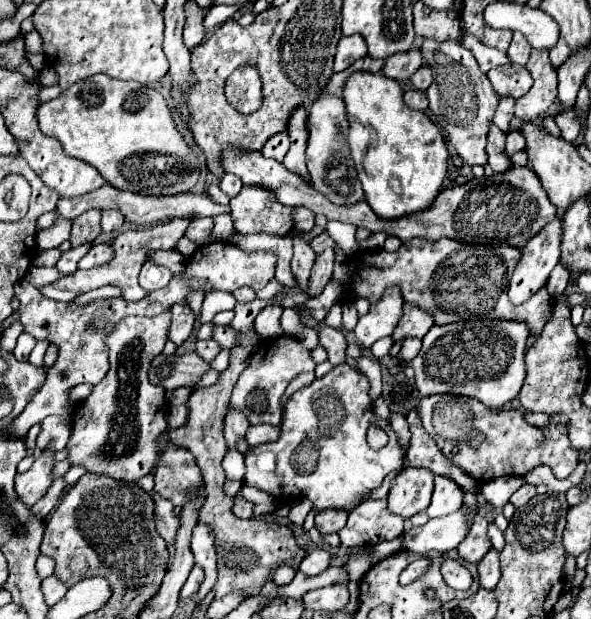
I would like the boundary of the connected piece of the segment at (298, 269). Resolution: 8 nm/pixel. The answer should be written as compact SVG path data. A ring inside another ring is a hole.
M297 231L291 233L291 239L293 239L293 249L295 249L291 269L293 269L295 279L299 281L299 289L307 291L309 273L311 273L311 267L315 263L315 251L311 249L311 245Z

